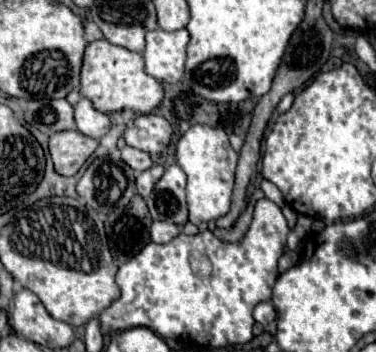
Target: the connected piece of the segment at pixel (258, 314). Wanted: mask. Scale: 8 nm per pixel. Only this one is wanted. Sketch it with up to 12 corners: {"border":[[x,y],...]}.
{"border":[[261,302],[253,310],[253,318],[267,326],[275,320],[271,302]]}

